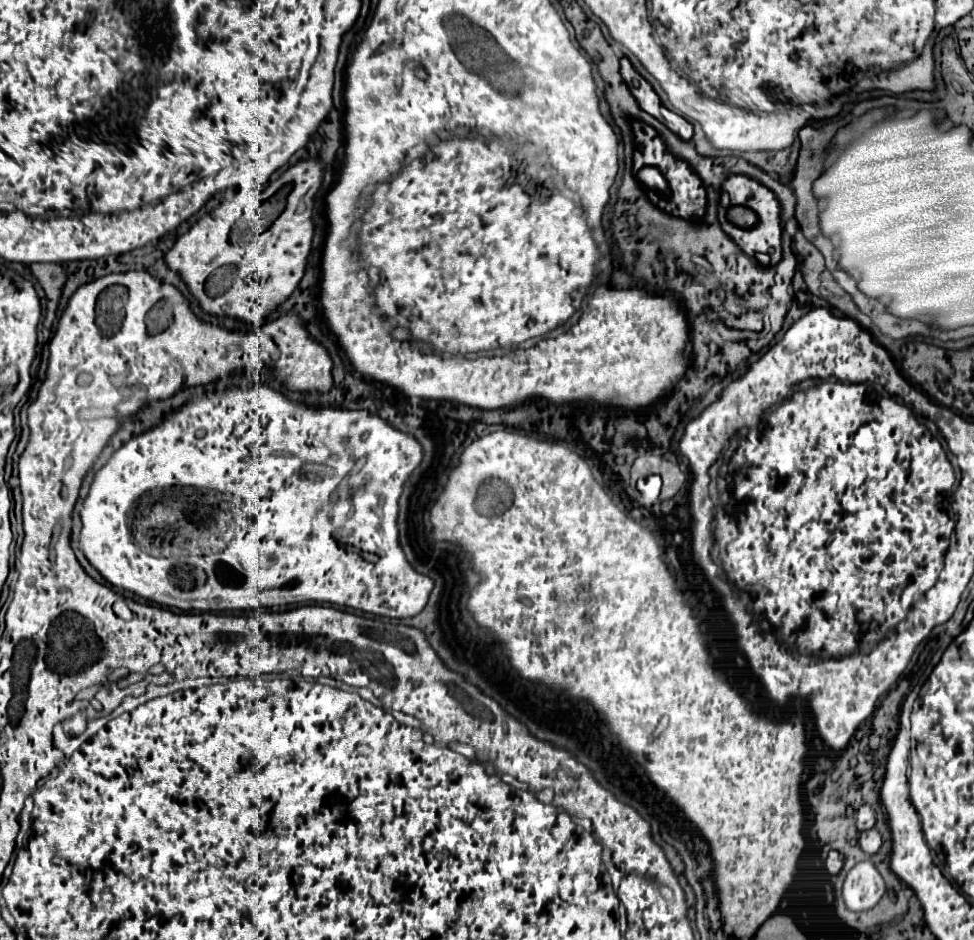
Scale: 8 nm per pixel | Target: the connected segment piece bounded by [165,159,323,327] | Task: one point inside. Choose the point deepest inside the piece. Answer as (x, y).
(269, 268)

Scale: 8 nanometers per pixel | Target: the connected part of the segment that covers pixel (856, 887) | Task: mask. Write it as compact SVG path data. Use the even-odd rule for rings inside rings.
M871 861L857 863L845 877L843 901L851 911L867 911L879 903L885 883Z

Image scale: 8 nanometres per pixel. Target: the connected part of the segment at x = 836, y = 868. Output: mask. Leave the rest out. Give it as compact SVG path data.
M831 851L829 857L827 857L827 861L825 861L825 869L827 869L827 873L837 875L837 873L841 871L841 867L843 867L843 861L845 861L845 857L843 857L841 853Z

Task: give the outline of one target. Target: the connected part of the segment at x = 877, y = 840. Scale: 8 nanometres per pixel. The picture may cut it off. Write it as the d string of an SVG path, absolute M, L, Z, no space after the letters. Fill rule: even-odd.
M867 829L859 835L859 847L863 853L867 855L873 855L879 851L881 847L881 835L877 833L877 829Z

